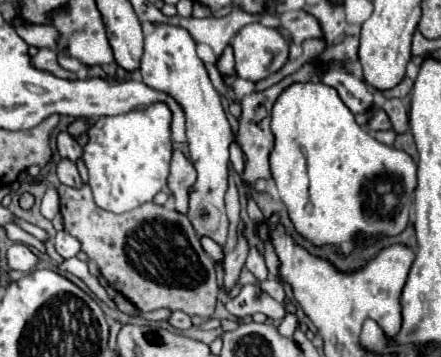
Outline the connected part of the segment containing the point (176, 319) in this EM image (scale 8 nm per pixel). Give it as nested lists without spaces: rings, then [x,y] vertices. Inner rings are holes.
[[[172,312],[170,318],[168,318],[168,324],[174,326],[174,328],[178,328],[178,330],[188,330],[192,326],[190,316],[184,314],[184,312]]]

